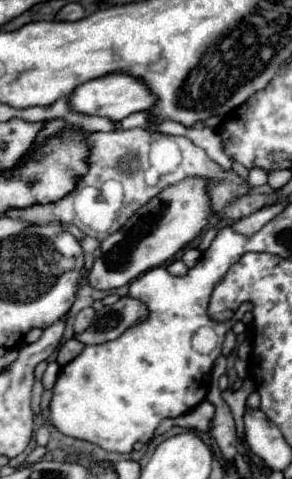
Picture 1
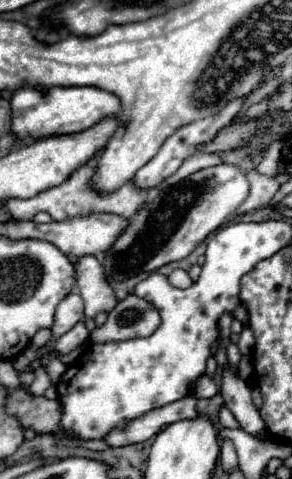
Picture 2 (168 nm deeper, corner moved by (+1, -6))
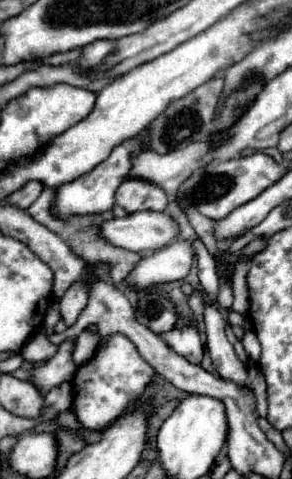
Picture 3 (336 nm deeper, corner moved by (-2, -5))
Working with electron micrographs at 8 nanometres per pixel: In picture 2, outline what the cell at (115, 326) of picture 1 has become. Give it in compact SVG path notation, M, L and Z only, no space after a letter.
M130 294L126 300L116 304L116 308L108 314L106 324L96 328L90 334L90 340L94 344L100 344L110 340L130 340L138 336L150 336L158 326L160 326L158 310L144 298Z

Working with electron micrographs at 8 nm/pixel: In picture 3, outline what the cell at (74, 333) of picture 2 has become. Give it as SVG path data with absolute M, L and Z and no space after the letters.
M63 341L55 353L53 359L49 359L47 363L43 363L33 371L33 385L37 389L41 389L41 393L49 391L51 387L63 383L63 381L71 381L75 375L77 365L73 363L71 351L75 349L73 341Z

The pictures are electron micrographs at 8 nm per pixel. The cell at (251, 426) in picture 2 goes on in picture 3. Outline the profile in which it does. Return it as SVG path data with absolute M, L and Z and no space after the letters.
M207 303L205 309L205 325L207 325L207 351L213 359L213 365L225 381L235 383L237 387L247 387L247 365L239 361L233 345L225 337L225 317L217 305Z

